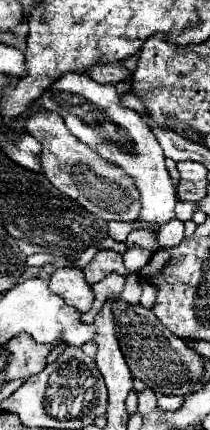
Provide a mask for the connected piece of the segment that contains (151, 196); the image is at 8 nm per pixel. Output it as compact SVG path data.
M68 73L52 83L52 87L40 97L40 103L48 111L58 111L64 119L66 127L88 147L92 147L100 157L108 159L110 163L124 169L134 181L140 191L142 211L138 221L146 221L150 225L162 227L166 221L174 219L174 205L176 205L176 189L164 165L164 153L156 137L144 121L140 121L138 113L126 109L114 87L100 85L92 81L88 75Z

